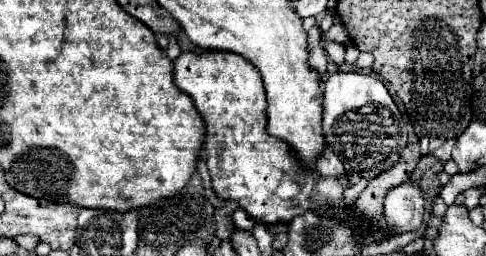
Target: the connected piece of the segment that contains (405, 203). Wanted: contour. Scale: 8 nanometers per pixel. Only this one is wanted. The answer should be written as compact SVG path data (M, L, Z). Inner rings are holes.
M405 181L401 187L393 187L385 197L385 221L393 235L415 231L423 227L425 201L419 185Z

